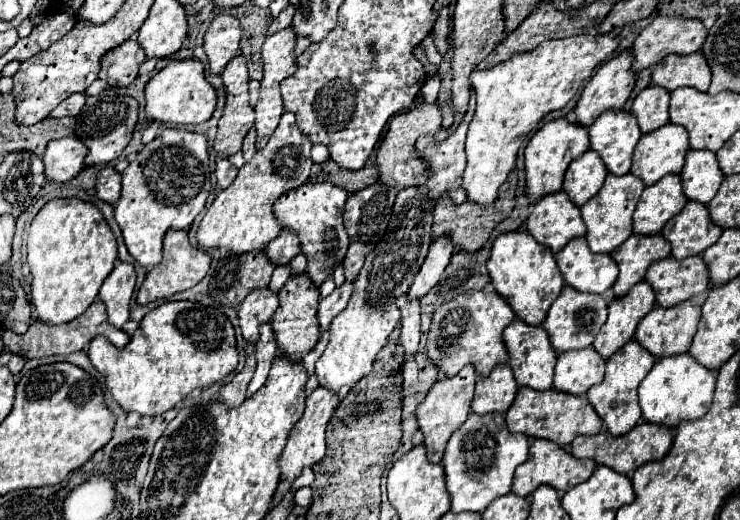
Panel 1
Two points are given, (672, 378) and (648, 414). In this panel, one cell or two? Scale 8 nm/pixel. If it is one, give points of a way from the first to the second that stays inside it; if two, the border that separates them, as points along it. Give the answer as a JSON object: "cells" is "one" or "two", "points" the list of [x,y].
{"cells":"one","points":[[671,403],[651,414]]}

